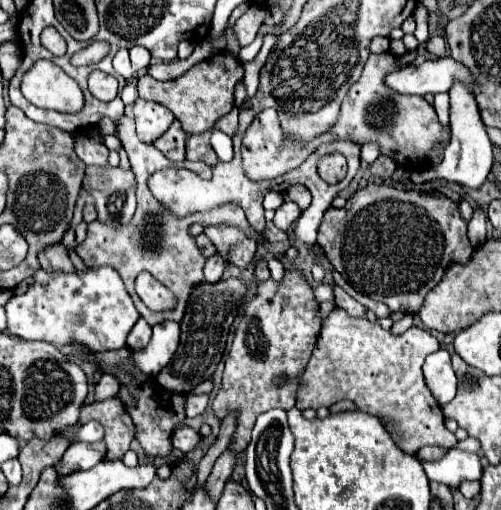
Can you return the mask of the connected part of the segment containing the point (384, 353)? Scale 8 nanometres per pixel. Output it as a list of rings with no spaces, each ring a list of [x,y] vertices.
[[[334,306],[322,324],[310,362],[298,376],[296,408],[330,408],[334,402],[346,398],[368,414],[384,414],[394,420],[394,424],[398,424],[394,440],[408,454],[424,446],[454,448],[458,440],[444,426],[442,408],[422,376],[426,356],[438,348],[438,340],[424,328],[412,326],[404,334],[392,334],[384,330],[378,320],[370,322],[364,316],[354,318],[346,314],[346,310]]]

